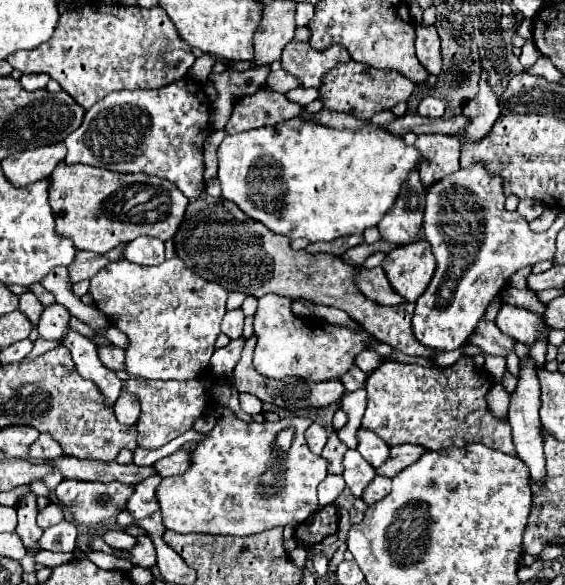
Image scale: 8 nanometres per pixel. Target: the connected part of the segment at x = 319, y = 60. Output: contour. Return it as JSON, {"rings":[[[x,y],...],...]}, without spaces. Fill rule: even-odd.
{"rings":[[[297,41],[289,43],[281,55],[283,69],[299,77],[303,87],[319,87],[323,73],[327,73],[331,67],[339,63],[347,63],[349,59],[351,57],[347,49],[343,49],[341,45],[335,47],[331,45],[331,49],[319,53],[311,49],[307,43],[297,43]]]}

